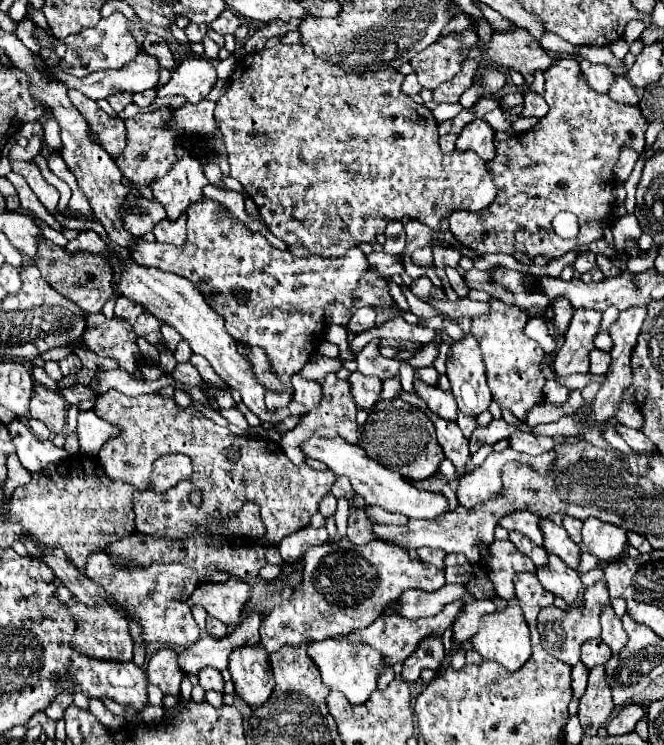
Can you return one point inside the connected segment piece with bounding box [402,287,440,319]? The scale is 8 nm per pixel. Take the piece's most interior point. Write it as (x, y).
(420, 308)

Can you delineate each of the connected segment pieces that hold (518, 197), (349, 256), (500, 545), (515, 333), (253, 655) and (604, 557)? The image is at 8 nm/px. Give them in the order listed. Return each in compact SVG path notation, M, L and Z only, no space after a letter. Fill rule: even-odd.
M560 59L548 73L544 73L544 99L550 107L546 117L540 119L536 127L526 133L508 137L506 141L494 141L496 157L488 163L492 171L492 181L498 189L496 199L478 213L458 211L450 215L450 231L468 247L478 253L506 253L524 265L532 265L534 257L542 255L546 261L558 259L564 253L572 251L574 245L592 243L602 237L602 223L608 223L612 205L614 205L614 173L612 167L618 161L620 147L630 143L636 151L642 151L646 141L644 133L648 121L642 117L640 109L612 101L608 95L600 95L588 87L584 73L576 59ZM560 211L570 211L578 217L580 233L574 239L560 239L552 229L552 219Z
M202 197L200 201L192 203L192 205L188 207L186 215L188 215L188 239L186 239L186 243L184 243L182 247L158 243L158 241L146 243L144 239L136 239L136 247L134 247L134 251L132 251L132 259L134 259L138 265L158 267L158 269L162 269L162 271L170 271L170 273L176 273L176 275L182 275L182 277L190 279L190 281L196 285L196 289L200 289L200 293L204 293L204 299L208 301L208 305L210 305L212 309L216 309L216 313L220 313L220 315L226 319L226 331L228 331L234 339L240 339L240 343L250 343L250 345L264 347L266 353L268 353L268 357L272 359L272 367L274 367L274 371L278 373L278 377L280 377L286 385L290 385L292 375L298 373L298 371L302 371L302 367L308 363L308 359L312 357L312 353L316 353L318 345L324 341L324 329L326 329L326 325L324 325L324 307L330 305L330 303L334 303L334 301L342 303L348 309L352 307L354 300L352 299L352 289L356 289L358 279L360 279L360 277L368 271L368 267L370 267L370 263L368 263L368 259L366 259L366 253L364 253L362 249L358 249L358 247L350 247L350 249L346 251L346 255L342 255L342 257L320 257L320 255L312 255L312 257L308 257L308 259L306 259L306 257L304 257L304 259L296 259L296 257L292 257L292 253L284 253L284 251L274 249L274 247L266 241L264 235L250 231L242 221L238 221L238 223L232 221L232 219L224 213L224 207L222 207L218 201L212 201L212 199L208 199L208 197Z
M494 541L490 545L492 559L488 561L488 577L494 583L498 597L510 601L514 597L514 575L520 571L536 571L532 561L524 557L510 541Z
M498 299L490 301L490 315L472 319L472 337L476 337L482 351L492 397L500 407L508 407L520 421L524 421L526 413L544 399L542 389L546 383L546 377L542 373L544 351L524 333L528 319L530 313L526 309L500 303Z
M260 643L234 649L228 669L236 685L236 695L240 695L250 707L266 703L274 689L274 677L268 653L262 649Z
M594 517L584 521L582 539L582 547L600 561L614 561L616 557L620 557L628 541L624 529L598 521Z

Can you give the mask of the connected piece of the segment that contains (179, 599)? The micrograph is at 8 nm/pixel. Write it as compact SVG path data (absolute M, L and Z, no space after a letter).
M100 549L88 557L84 573L98 585L102 585L108 593L112 593L120 605L140 619L142 635L148 643L158 645L176 645L188 647L198 641L200 629L192 617L188 607L188 597L194 593L196 585L200 585L200 577L188 565L172 563L172 565L158 565L152 563L150 567L116 567L108 549Z

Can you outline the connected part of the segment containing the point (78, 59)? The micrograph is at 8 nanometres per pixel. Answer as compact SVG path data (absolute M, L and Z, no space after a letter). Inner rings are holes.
M114 11L108 19L100 19L96 27L82 29L74 37L74 41L68 45L66 55L58 67L64 69L64 73L68 75L86 77L88 73L94 73L96 69L120 69L128 61L132 61L132 57L136 57L138 51L140 51L140 43L130 35L128 19L120 11Z

